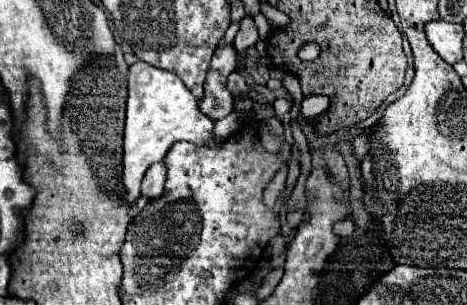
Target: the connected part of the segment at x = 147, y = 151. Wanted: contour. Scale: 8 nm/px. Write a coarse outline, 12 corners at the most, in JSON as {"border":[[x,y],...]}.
{"border":[[129,68],[127,203],[177,141],[213,147],[213,121],[173,71]]}

